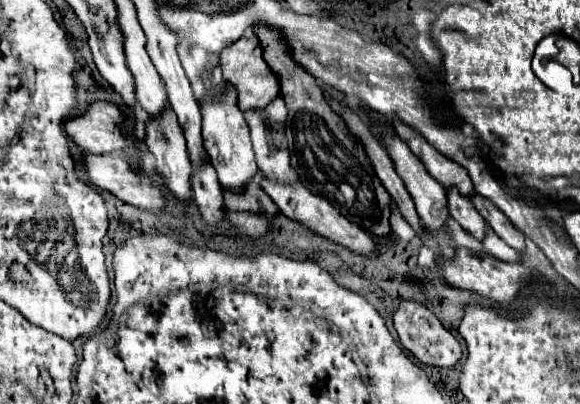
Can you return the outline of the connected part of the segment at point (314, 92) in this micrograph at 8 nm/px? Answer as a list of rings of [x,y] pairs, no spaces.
[[[254,29],[254,33],[258,35],[258,39],[262,39],[264,59],[278,75],[282,87],[282,97],[288,107],[288,151],[292,159],[292,169],[296,169],[300,183],[314,195],[328,199],[328,203],[332,203],[342,213],[342,217],[358,225],[362,231],[372,233],[376,239],[390,237],[392,197],[384,189],[382,181],[378,181],[360,139],[352,135],[346,121],[330,109],[324,91],[320,89],[316,79],[310,73],[306,73],[300,65],[294,65],[280,33],[274,33],[274,29]]]

